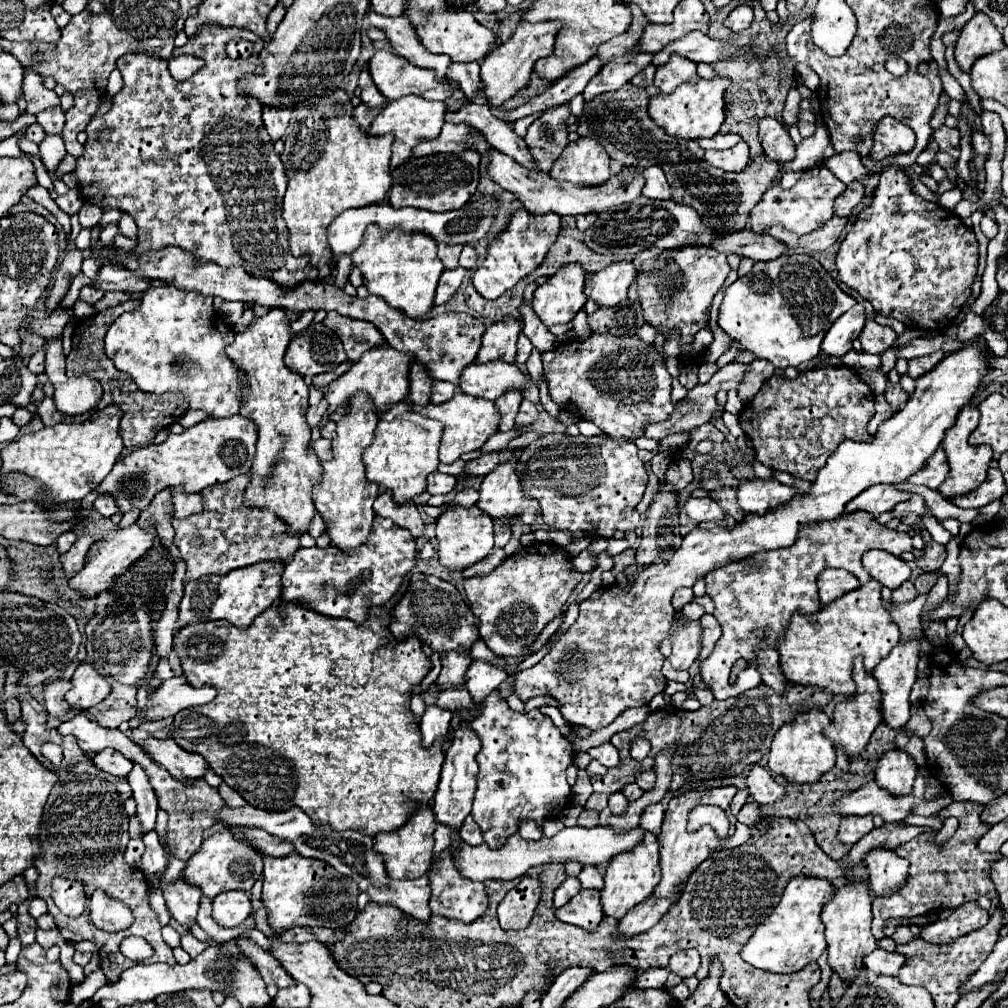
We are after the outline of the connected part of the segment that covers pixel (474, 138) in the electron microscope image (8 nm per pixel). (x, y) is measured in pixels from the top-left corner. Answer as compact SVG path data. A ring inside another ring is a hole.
M444 123L438 139L422 141L422 145L416 147L412 155L420 157L420 155L434 155L434 153L444 153L444 151L462 153L464 149L476 149L474 145L478 145L482 141L484 141L482 133L476 131L472 125Z

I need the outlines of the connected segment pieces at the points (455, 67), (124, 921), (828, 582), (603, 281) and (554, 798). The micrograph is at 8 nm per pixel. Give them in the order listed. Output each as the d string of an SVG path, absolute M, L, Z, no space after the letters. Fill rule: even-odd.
M452 63L450 69L448 69L448 77L460 85L460 89L464 91L464 95L466 95L468 99L474 97L474 101L476 101L476 93L478 93L480 87L482 87L482 85L480 85L480 65L478 65L478 63Z
M96 889L90 899L90 919L104 931L122 931L130 927L132 911L124 903L110 899L102 889Z
M826 569L818 575L818 589L820 589L822 605L836 601L838 597L854 591L856 587L860 587L860 581L852 573L842 571L842 569Z
M618 261L606 269L586 275L584 293L588 299L594 299L600 307L614 307L626 299L628 287L636 277L636 269L628 261Z
M432 683L422 699L426 705L438 705L462 717L462 721L480 737L482 749L476 755L478 761L478 787L472 805L472 817L482 829L484 841L494 849L518 831L520 821L530 819L542 827L550 817L560 817L572 795L572 787L566 781L566 767L572 763L572 745L554 727L552 719L532 709L530 713L514 711L506 699L494 689L482 703L476 703L466 685L442 689Z

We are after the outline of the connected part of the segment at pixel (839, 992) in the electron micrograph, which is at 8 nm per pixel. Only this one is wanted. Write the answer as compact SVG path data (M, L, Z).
M832 975L830 985L828 985L828 991L830 991L830 997L834 999L834 1003L838 1003L838 999L844 995L844 991L846 991L846 989L848 989L848 985L846 985L840 977Z

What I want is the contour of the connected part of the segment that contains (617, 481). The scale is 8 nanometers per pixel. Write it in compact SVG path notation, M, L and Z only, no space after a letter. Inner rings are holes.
M550 433L522 451L516 471L522 491L538 497L542 519L550 529L612 537L616 531L636 531L640 523L636 505L644 495L648 473L630 439Z

